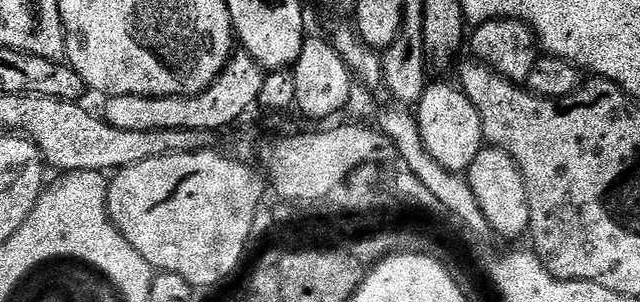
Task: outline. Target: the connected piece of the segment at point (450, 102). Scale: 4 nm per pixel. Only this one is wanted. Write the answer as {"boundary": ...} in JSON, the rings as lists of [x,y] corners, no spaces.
{"boundary":[[[429,82],[420,96],[418,106],[414,111],[416,122],[420,124],[420,136],[434,161],[448,171],[467,172],[468,166],[478,157],[485,146],[486,140],[480,111],[474,109],[467,95],[459,86],[451,87],[448,83]]]}

